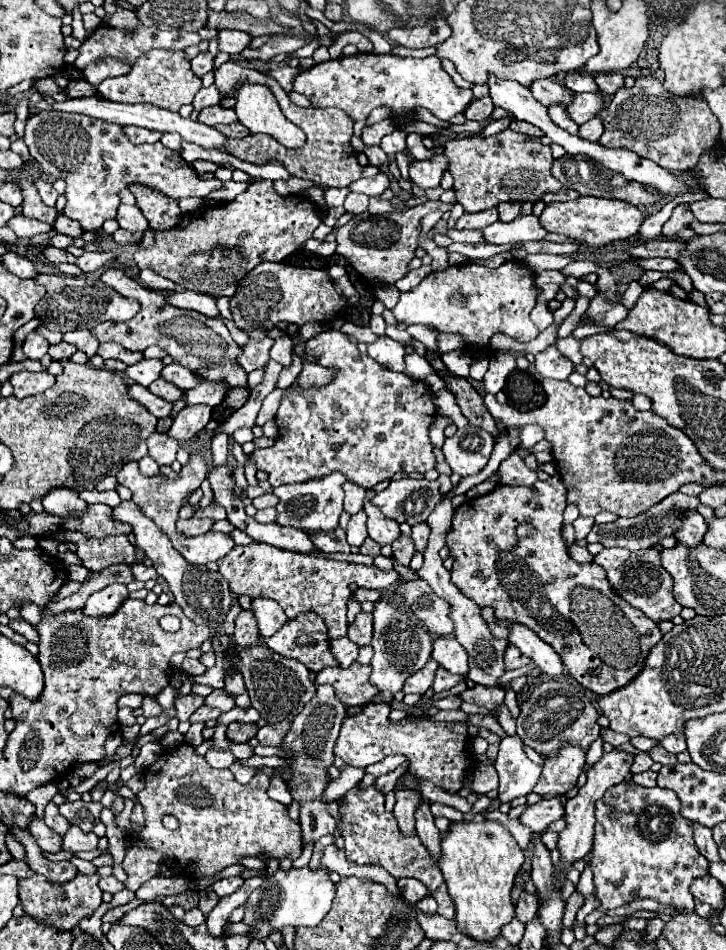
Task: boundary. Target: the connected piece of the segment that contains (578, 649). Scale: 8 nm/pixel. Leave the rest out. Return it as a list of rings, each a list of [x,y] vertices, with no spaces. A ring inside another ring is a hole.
[[[555,474],[529,488],[499,484],[493,492],[463,502],[456,508],[445,540],[453,558],[451,580],[479,608],[493,608],[499,626],[507,630],[511,624],[531,628],[555,648],[567,672],[583,688],[603,696],[623,688],[639,674],[647,652],[663,634],[653,620],[609,588],[603,568],[571,560],[561,536],[566,493]],[[523,520],[529,520],[537,532],[519,540],[515,528]],[[577,592],[591,594],[589,602],[579,602]]]

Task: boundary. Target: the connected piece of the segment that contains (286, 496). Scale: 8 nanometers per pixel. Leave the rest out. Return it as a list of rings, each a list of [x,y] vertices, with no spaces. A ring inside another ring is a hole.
[[[333,472],[325,476],[323,480],[309,480],[303,484],[285,484],[279,488],[273,488],[273,494],[279,496],[277,510],[277,524],[293,526],[303,532],[329,532],[339,526],[339,516],[343,512],[343,482],[345,476],[341,472]]]

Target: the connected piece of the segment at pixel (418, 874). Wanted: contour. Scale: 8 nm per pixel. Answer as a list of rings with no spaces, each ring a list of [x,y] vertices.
[[[369,786],[365,790],[353,788],[347,792],[345,806],[341,808],[343,814],[343,840],[345,840],[345,854],[349,860],[357,864],[381,864],[393,878],[417,878],[421,880],[429,892],[437,890],[437,886],[443,882],[443,874],[439,866],[433,862],[429,852],[423,848],[421,840],[417,836],[405,836],[397,828],[397,820],[391,812],[383,806],[383,794],[375,790],[375,786]]]

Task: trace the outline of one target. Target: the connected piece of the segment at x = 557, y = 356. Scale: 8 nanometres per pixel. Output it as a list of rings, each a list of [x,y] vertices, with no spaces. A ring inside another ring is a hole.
[[[549,346],[535,356],[535,368],[541,376],[553,380],[567,380],[573,372],[571,360],[567,360],[555,346]]]

